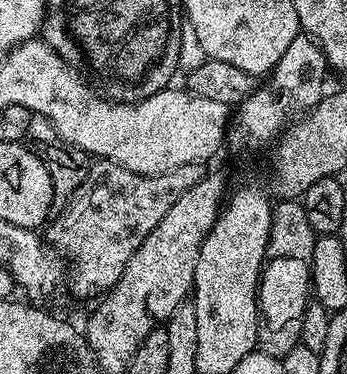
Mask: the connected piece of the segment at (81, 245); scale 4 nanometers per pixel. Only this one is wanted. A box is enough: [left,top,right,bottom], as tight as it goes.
[47,159,205,296]

